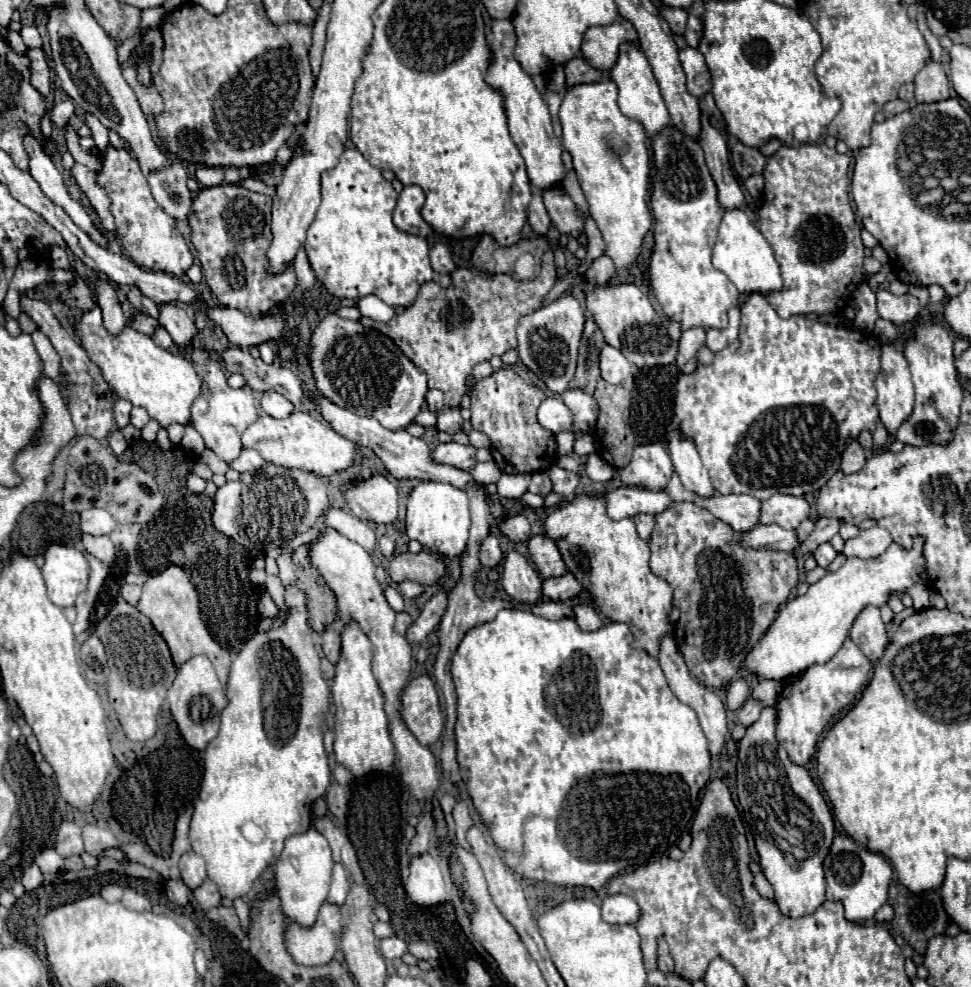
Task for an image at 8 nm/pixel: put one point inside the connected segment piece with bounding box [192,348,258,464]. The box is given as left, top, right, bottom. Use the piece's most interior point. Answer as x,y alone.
220,414

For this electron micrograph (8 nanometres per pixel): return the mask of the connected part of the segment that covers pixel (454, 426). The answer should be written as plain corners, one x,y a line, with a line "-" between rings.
444,408
438,414
438,422
436,422
438,432
446,432
446,434
456,434
462,430
462,416
460,416
460,408

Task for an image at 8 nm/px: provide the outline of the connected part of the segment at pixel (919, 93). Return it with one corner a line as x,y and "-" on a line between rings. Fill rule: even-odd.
928,62
914,78
916,102
940,102
950,96
950,82
940,62

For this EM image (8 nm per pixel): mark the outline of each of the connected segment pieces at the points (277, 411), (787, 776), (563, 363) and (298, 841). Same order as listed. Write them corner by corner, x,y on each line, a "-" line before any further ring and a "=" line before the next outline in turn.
266,392
262,396
262,410
272,418
286,418
294,412
294,404
278,392
=
766,706
738,742
738,800
754,834
760,866
774,888
778,908
782,914
798,918
812,914
824,902
822,860
834,840
834,818
806,768
788,760
774,730
776,710
=
570,294
560,296
552,304
536,310
530,316
520,318
520,322
518,322
518,354
520,354
520,360
536,376
540,376
546,382
546,386
556,394
562,394
568,388
570,380
574,378
582,330
584,330
584,308
=
308,828
302,834
290,836
290,838
286,838
284,850
276,864
278,864
278,868
274,874
276,876
274,886
282,900
284,916
296,920
302,926
312,926
316,922
318,910
330,890
330,876
332,876
334,860
332,860
328,840
316,828

